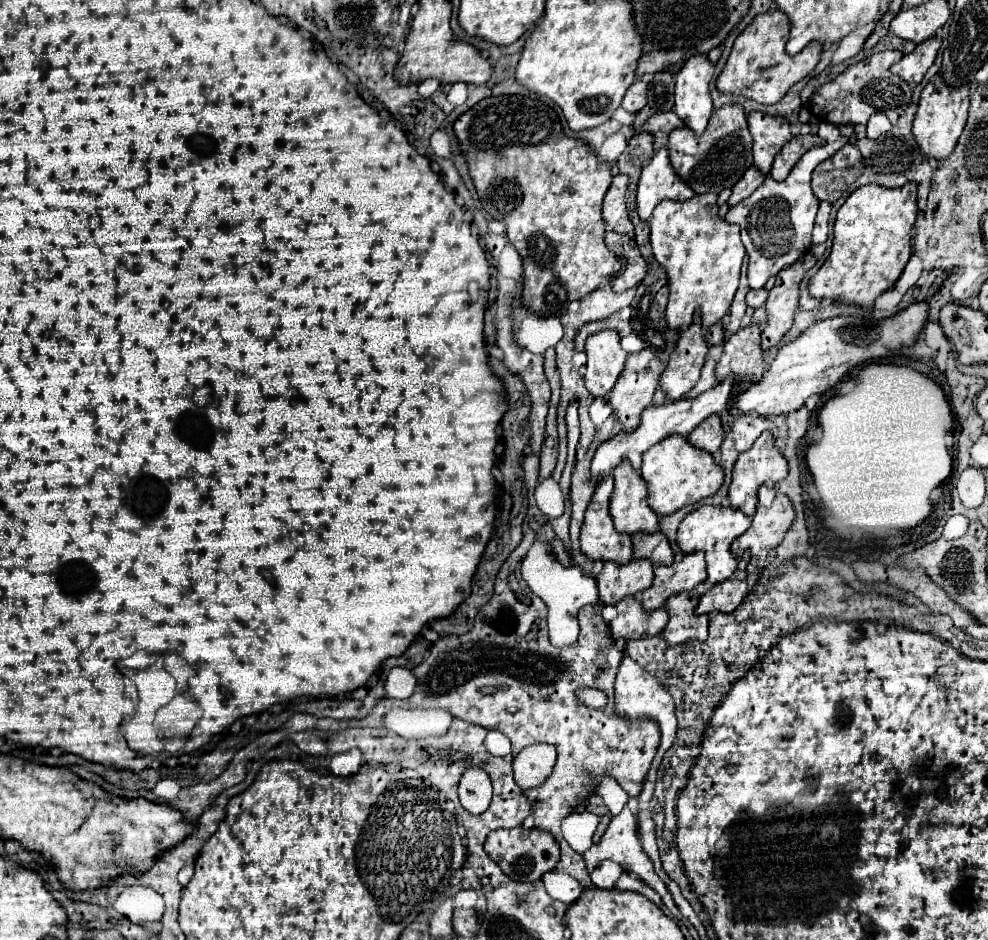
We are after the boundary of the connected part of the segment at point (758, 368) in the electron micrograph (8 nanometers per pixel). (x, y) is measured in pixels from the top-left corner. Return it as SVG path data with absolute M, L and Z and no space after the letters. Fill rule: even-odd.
M750 324L738 330L724 344L724 354L716 364L716 380L722 382L726 376L734 376L736 390L748 388L764 376L764 358L760 350L760 328Z

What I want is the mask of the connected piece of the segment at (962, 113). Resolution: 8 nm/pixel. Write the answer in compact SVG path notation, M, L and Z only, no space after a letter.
M934 76L930 84L922 90L918 110L912 122L912 134L918 144L920 156L926 160L944 160L952 154L956 140L960 138L960 132L964 130L966 118L968 118L968 88L948 88L940 76Z

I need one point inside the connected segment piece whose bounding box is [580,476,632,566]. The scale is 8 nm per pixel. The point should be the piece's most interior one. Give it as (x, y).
(598, 540)

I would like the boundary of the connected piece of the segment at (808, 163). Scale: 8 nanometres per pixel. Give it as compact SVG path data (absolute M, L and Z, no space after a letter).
M820 122L818 136L824 138L824 144L810 148L790 170L788 178L784 182L772 180L772 176L766 176L766 180L740 204L732 206L726 214L726 222L738 224L742 230L742 244L748 254L748 284L750 288L764 288L768 278L778 276L780 270L792 266L800 256L804 256L812 246L812 226L816 218L816 210L820 200L814 196L810 186L810 176L814 168L830 158L834 152L838 152L848 138L844 138L838 130L838 126Z

